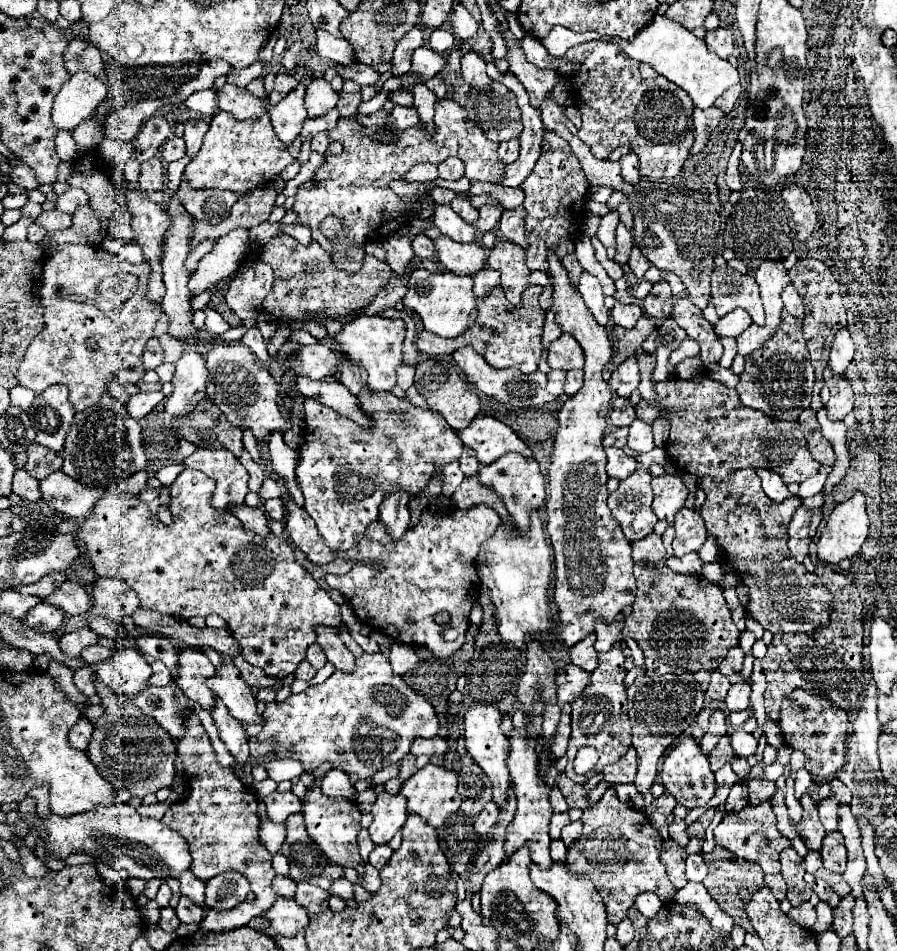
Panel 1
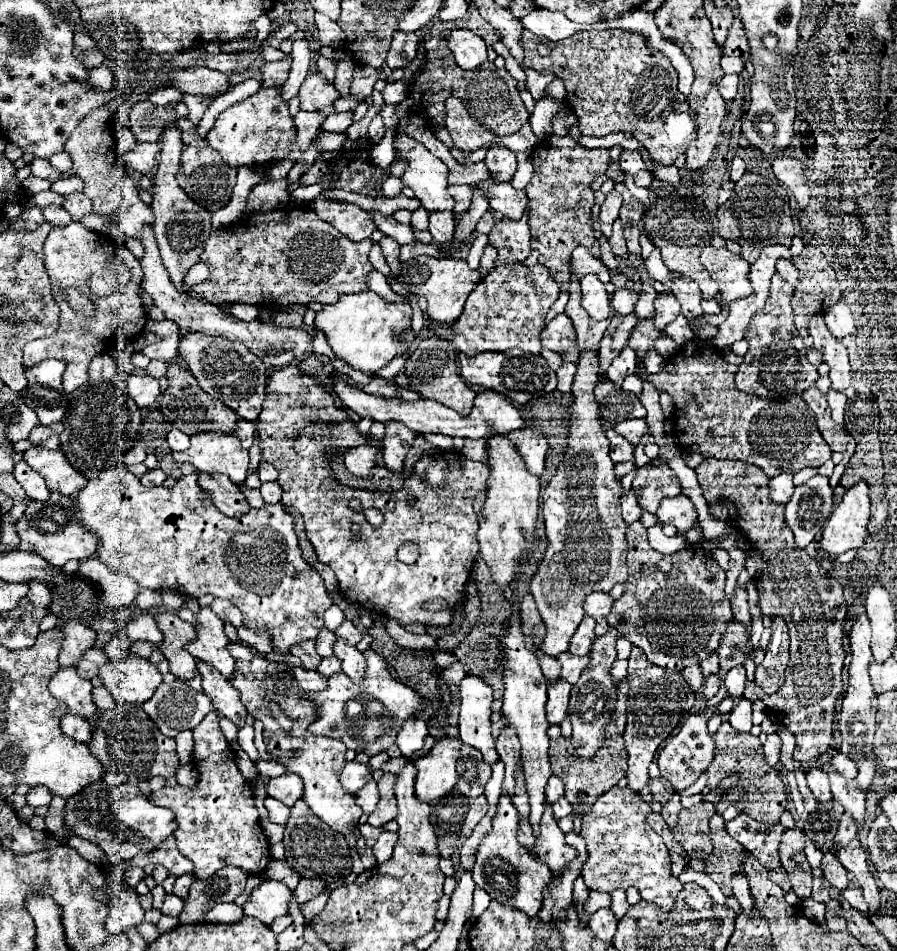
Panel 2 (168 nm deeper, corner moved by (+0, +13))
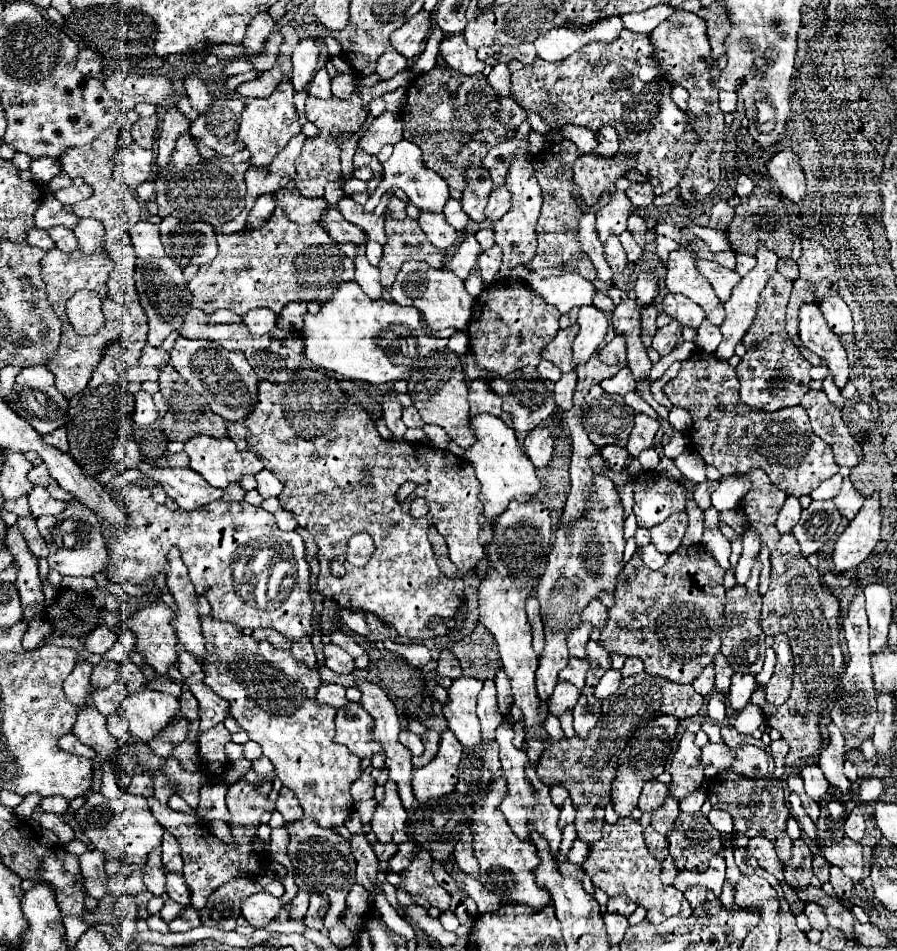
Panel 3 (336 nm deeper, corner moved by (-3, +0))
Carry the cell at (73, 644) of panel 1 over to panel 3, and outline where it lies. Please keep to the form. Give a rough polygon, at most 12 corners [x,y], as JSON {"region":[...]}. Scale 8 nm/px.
{"region":[[79,660],[65,680],[71,704],[85,704],[91,696],[93,664]]}

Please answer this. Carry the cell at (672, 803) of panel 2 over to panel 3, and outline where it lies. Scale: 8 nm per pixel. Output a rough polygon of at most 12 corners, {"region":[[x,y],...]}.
{"region":[[669,796],[651,814],[651,826],[663,836],[673,830],[679,802]]}

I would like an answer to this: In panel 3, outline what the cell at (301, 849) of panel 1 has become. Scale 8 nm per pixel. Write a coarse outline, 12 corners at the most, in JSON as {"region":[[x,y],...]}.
{"region":[[311,818],[287,822],[295,876],[327,894],[329,930],[355,884],[339,832]]}

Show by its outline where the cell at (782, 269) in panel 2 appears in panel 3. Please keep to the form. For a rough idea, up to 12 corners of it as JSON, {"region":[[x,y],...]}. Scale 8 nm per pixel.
{"region":[[791,258],[777,262],[779,270],[791,282],[799,276],[797,264]]}

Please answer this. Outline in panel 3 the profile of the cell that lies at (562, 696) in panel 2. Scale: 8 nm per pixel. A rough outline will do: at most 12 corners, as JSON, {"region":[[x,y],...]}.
{"region":[[559,682],[549,700],[549,714],[559,718],[575,708],[579,690]]}

